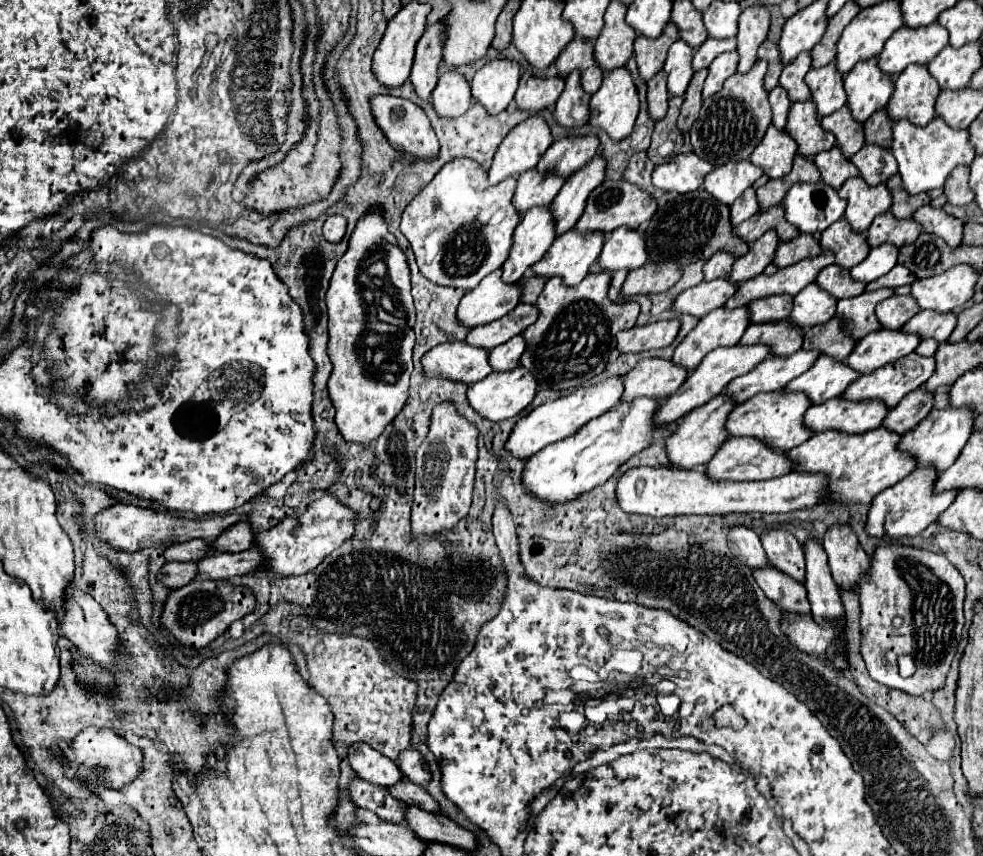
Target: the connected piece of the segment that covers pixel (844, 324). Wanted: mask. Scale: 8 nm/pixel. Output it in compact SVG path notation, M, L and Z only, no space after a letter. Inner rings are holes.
M881 288L875 292L865 292L861 296L839 300L835 316L841 320L841 330L855 342L863 340L871 332L881 330L881 324L875 318L875 306L889 296L893 296L893 290Z

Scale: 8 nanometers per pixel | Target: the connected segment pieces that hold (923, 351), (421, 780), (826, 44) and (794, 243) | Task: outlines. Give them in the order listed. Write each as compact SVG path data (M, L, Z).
M933 338L922 340L915 352L921 356L930 357L934 356L938 348L938 342Z
M411 748L403 750L397 758L397 766L405 778L409 778L411 782L415 782L419 786L425 786L431 778L429 770L425 768L425 762L421 760L421 754L417 750L411 750Z
M849 2L849 4L845 4L845 8L841 8L841 12L837 12L837 16L833 16L833 20L829 20L829 26L827 26L823 38L811 50L811 56L813 56L811 68L821 68L821 66L827 66L831 60L835 60L835 44L837 44L841 32L845 30L845 26L857 16L857 12L859 12L857 4Z
M799 234L789 244L779 244L775 258L773 258L773 264L777 268L787 268L787 266L793 266L805 258L815 258L817 254L821 254L819 240L813 236L801 236Z

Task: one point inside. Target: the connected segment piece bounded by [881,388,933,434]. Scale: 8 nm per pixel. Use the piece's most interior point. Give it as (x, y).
(912, 409)

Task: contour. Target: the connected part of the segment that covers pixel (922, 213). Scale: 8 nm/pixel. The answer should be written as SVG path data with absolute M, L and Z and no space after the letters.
M921 206L915 214L913 220L923 226L923 232L935 234L943 238L951 248L957 248L963 238L963 222L955 216L945 214L941 208L931 208L931 206Z

